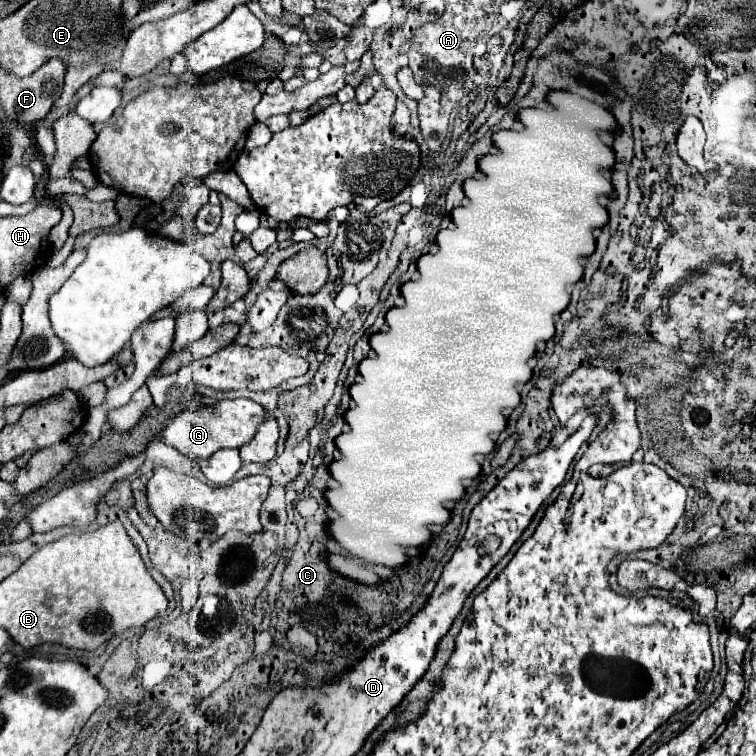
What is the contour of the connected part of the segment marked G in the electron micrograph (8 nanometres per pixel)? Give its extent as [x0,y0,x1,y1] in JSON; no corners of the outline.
[161,398,265,458]

